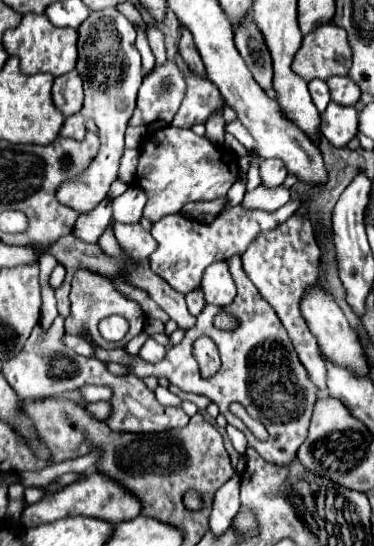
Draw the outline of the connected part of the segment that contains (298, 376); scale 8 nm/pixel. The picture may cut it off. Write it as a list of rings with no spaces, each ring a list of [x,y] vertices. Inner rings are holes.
[[[233,255],[231,259],[227,259],[227,263],[229,263],[229,271],[233,275],[233,281],[237,285],[235,301],[225,307],[225,311],[231,313],[239,321],[239,327],[235,327],[233,331],[217,329],[213,325],[213,319],[221,309],[215,307],[215,305],[205,305],[205,309],[197,317],[197,325],[185,333],[181,343],[171,345],[165,359],[161,359],[157,363],[143,361],[139,355],[133,357],[125,349],[101,349],[97,343],[93,343],[89,333],[85,333],[81,337],[93,347],[95,357],[103,363],[105,361],[115,361],[119,365],[125,365],[133,375],[137,375],[141,379],[147,377],[147,375],[167,377],[173,385],[177,385],[183,391],[201,393],[205,397],[209,397],[213,403],[217,403],[217,407],[219,407],[221,415],[225,415],[227,423],[237,427],[239,431],[243,431],[245,437],[247,437],[247,443],[261,457],[265,457],[265,461],[269,461],[277,467],[287,467],[297,457],[297,449],[307,437],[311,411],[313,411],[313,405],[317,401],[317,389],[313,389],[313,385],[309,385],[309,379],[305,377],[305,369],[299,363],[297,353],[295,353],[295,349],[293,349],[293,345],[287,337],[285,327],[281,325],[281,321],[277,317],[277,313],[261,297],[257,287],[251,283],[247,273],[243,271],[241,255]],[[199,335],[207,335],[209,339],[213,339],[213,343],[217,345],[217,349],[221,353],[221,369],[211,379],[203,379],[199,375],[197,361],[191,357],[193,341]],[[231,401],[241,403],[253,419],[259,417],[259,421],[269,431],[267,441],[255,439],[251,435],[251,431],[243,425],[243,421],[239,421],[233,413],[229,413],[227,405]]]

